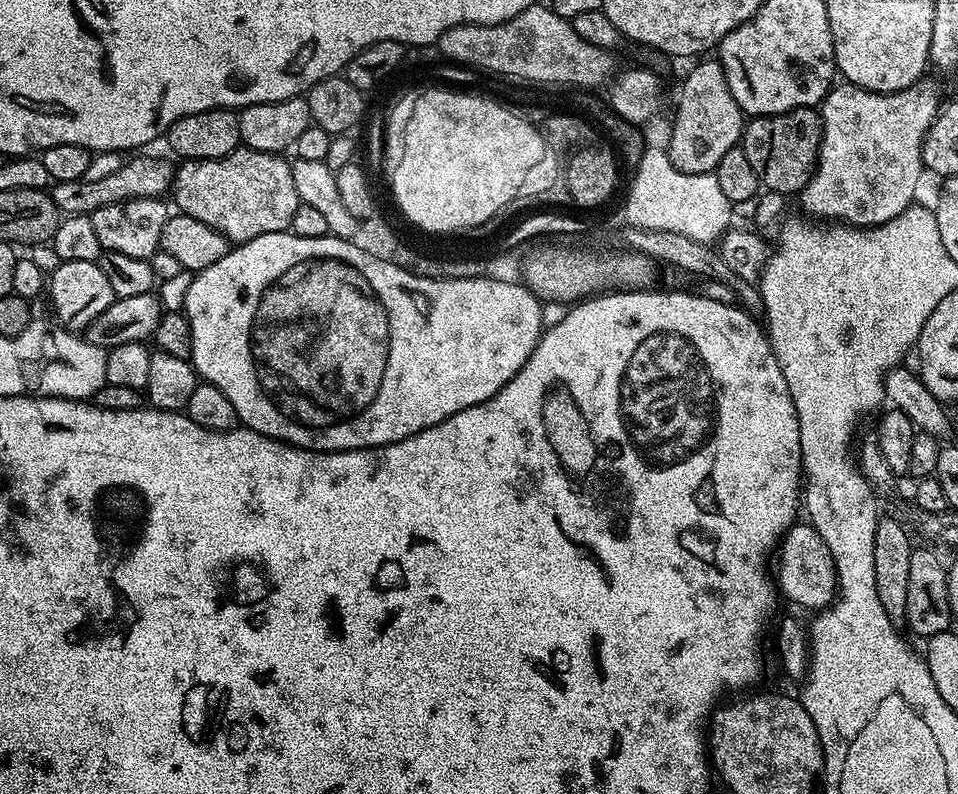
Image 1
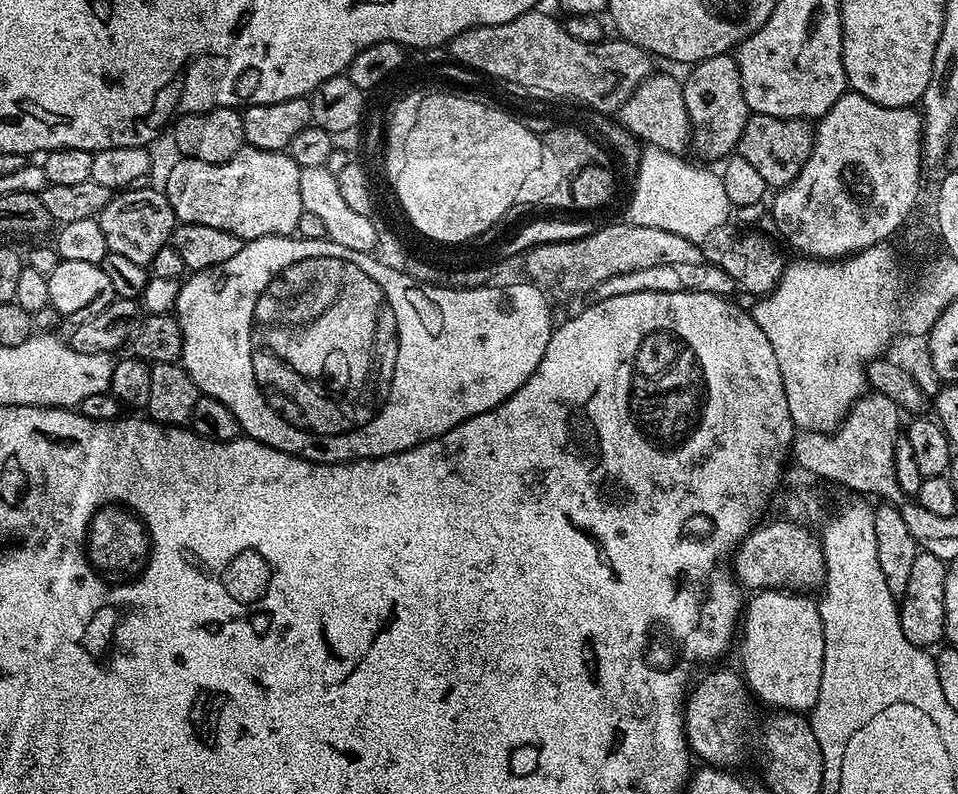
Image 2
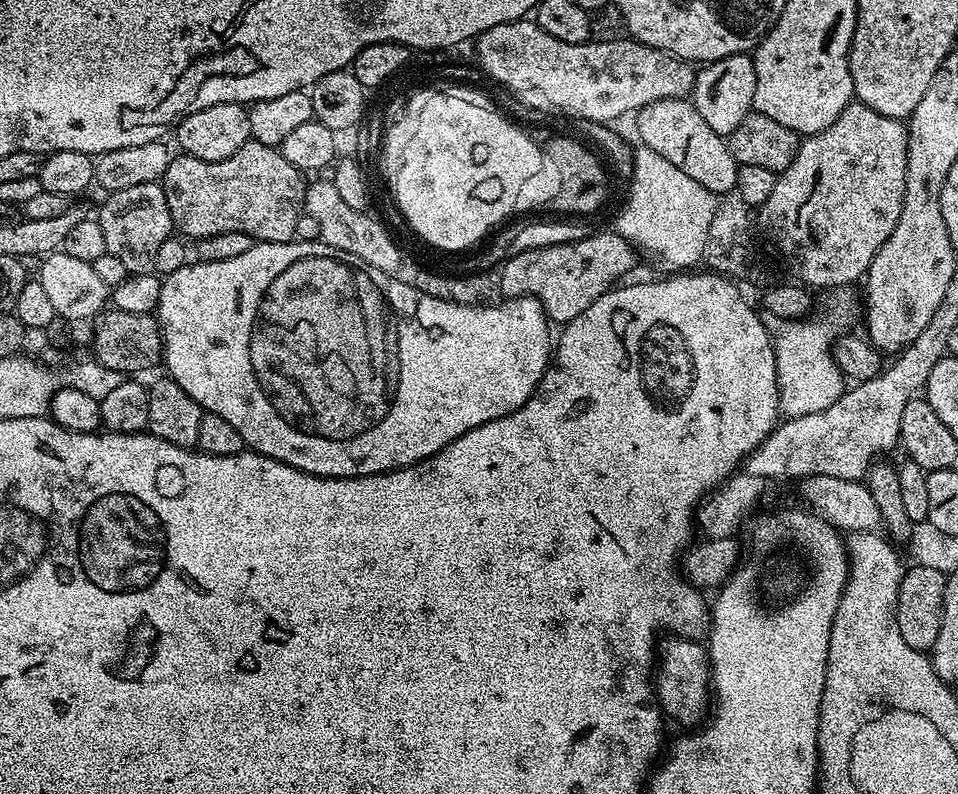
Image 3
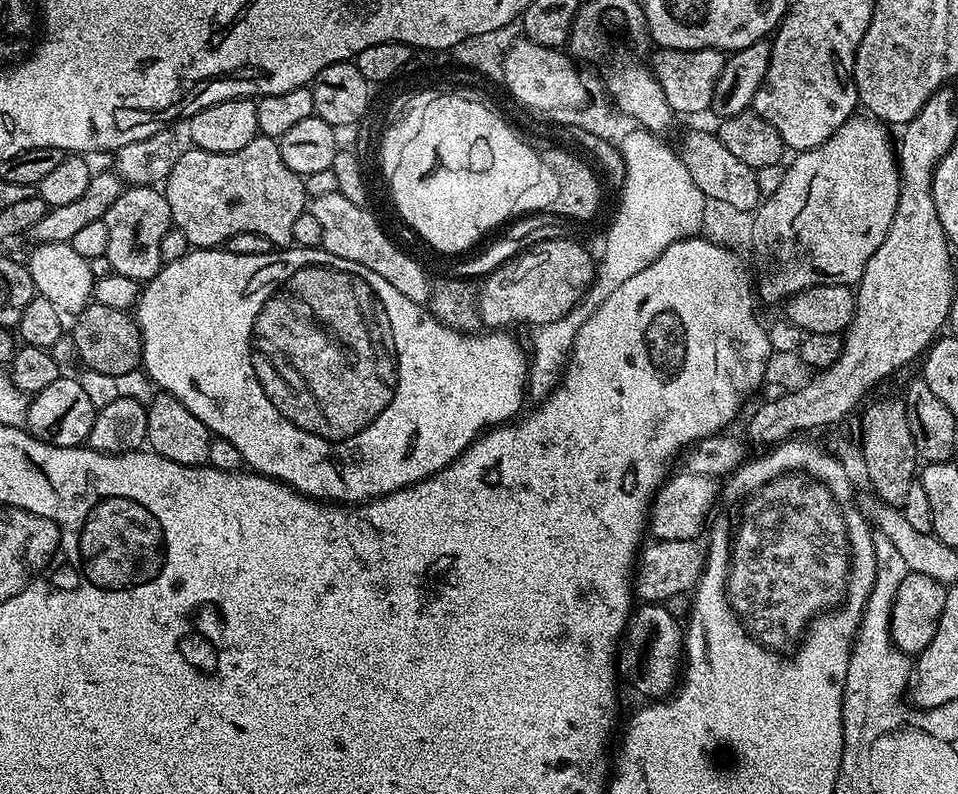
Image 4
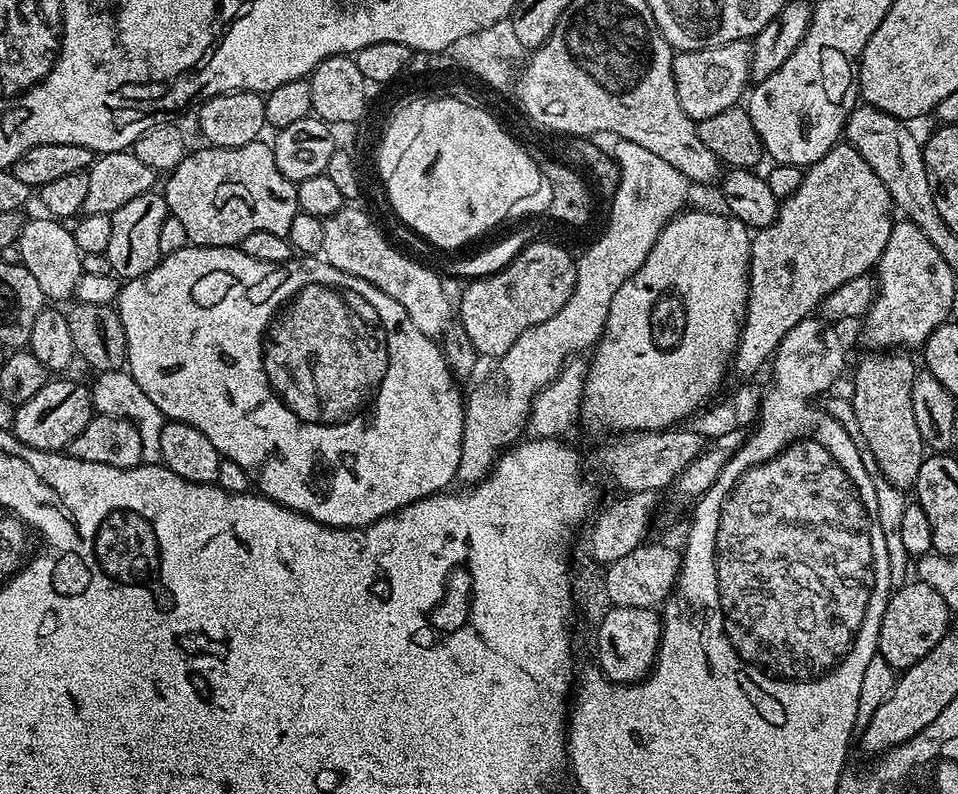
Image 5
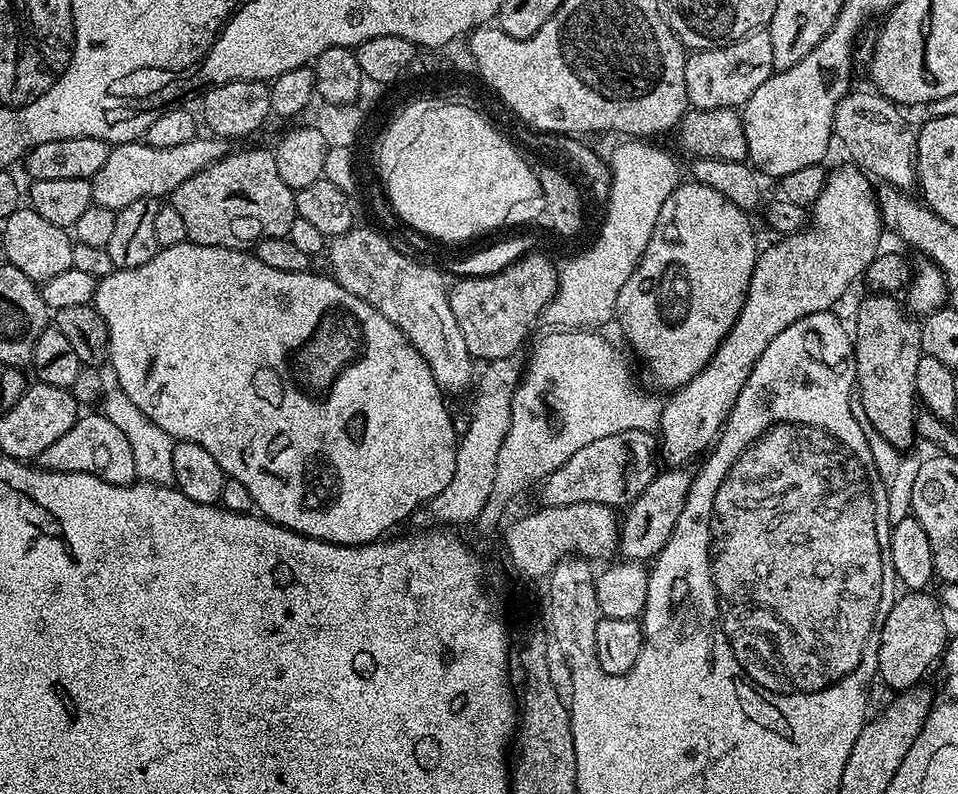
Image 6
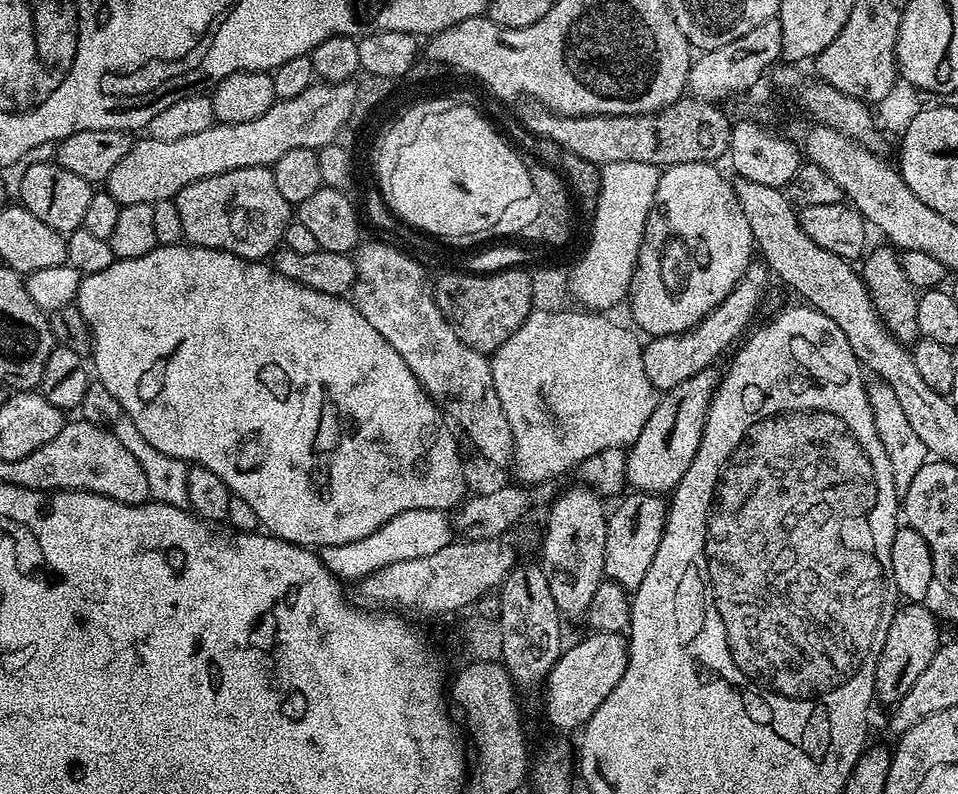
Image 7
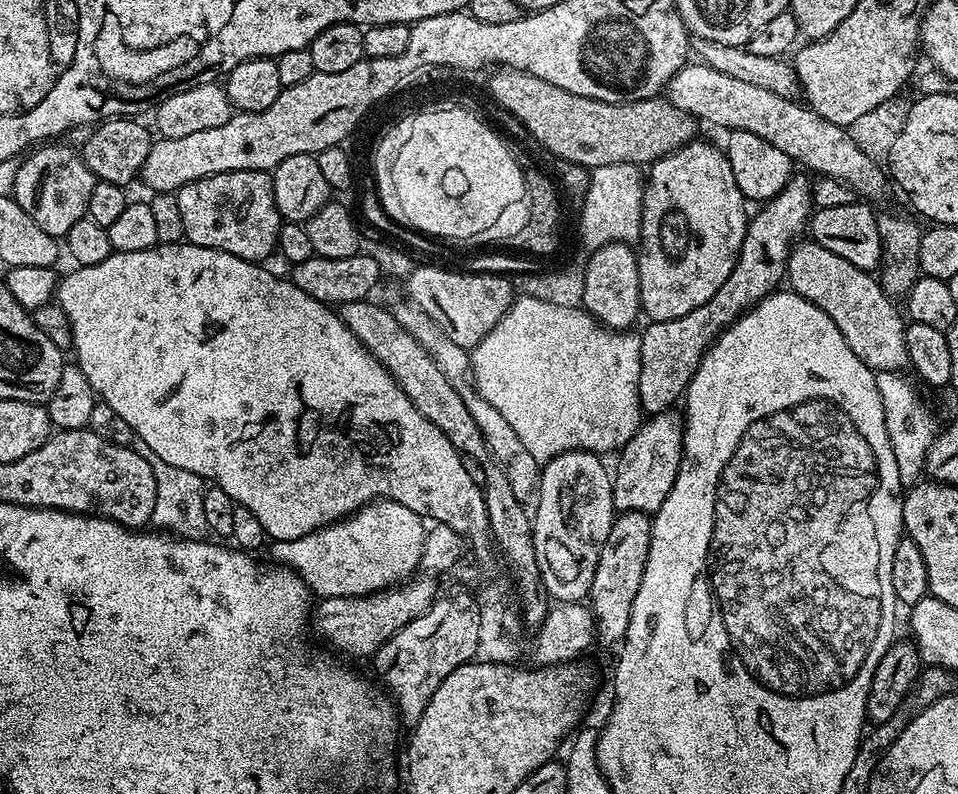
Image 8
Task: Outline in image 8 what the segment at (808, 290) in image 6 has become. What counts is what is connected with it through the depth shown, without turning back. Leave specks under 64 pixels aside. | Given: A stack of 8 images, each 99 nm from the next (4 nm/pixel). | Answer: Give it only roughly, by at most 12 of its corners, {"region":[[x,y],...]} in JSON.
{"region":[[684,417],[641,423],[612,476],[617,513],[655,514],[684,457]]}

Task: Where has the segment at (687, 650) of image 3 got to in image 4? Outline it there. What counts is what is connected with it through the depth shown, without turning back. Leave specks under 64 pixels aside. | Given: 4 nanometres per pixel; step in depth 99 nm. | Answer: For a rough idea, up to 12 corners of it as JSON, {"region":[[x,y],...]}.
{"region":[[671,607],[628,617],[618,672],[640,696],[664,698],[682,676],[684,628]]}

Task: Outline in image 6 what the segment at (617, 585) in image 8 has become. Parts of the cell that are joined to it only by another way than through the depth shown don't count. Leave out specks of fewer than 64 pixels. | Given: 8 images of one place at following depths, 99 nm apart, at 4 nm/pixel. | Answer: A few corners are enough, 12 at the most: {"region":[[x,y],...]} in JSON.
{"region":[[657,471],[627,505],[623,559],[651,562],[670,542],[694,472]]}

